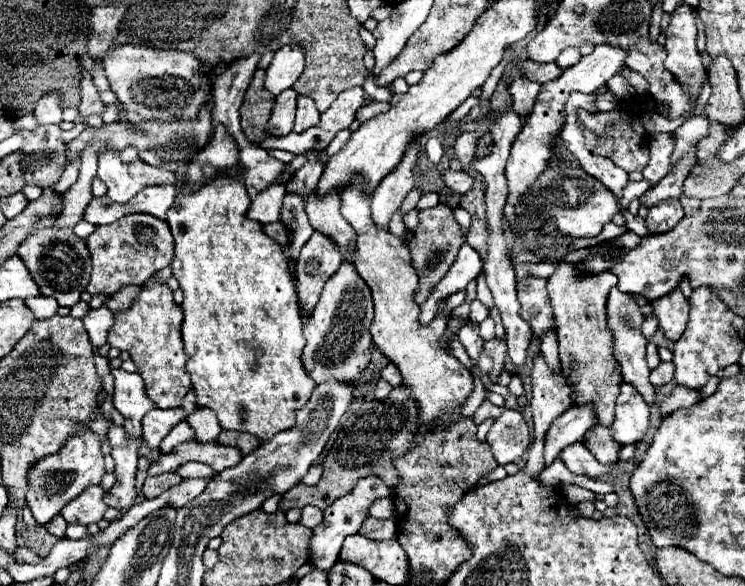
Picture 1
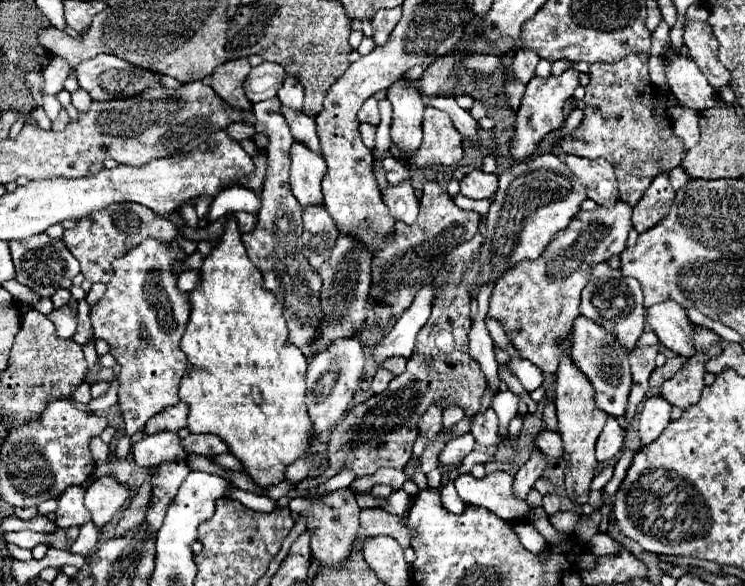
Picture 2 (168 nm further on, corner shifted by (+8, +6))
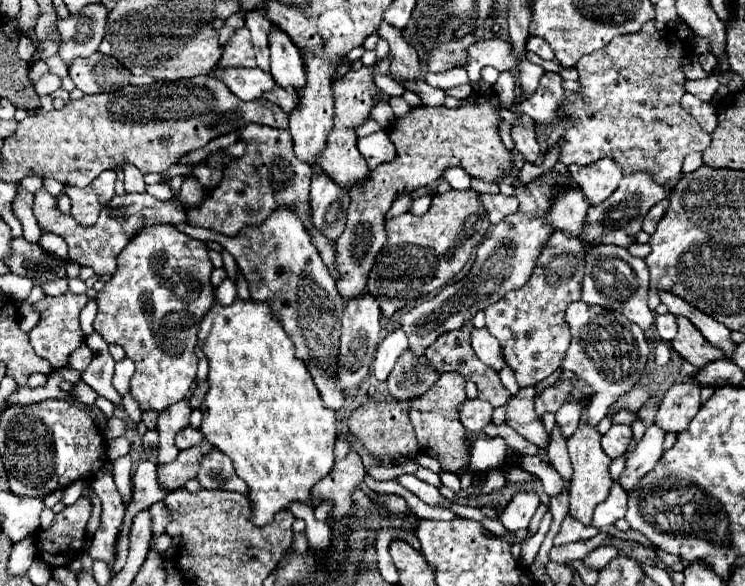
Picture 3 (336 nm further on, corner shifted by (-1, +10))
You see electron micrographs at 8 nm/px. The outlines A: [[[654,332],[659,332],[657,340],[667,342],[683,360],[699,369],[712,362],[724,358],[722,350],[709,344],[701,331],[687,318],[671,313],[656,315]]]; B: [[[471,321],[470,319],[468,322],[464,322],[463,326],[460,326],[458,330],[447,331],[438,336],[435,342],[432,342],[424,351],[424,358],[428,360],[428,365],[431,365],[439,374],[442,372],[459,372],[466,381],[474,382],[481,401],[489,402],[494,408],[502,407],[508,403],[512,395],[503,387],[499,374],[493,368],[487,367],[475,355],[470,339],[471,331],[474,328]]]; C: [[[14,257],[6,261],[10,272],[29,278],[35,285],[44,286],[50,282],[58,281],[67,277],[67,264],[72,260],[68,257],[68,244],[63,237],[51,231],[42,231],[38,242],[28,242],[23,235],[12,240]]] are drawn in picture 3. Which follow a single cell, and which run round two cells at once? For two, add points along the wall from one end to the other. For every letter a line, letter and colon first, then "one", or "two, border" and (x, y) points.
A: two, border (676, 315), (676, 330), (669, 343)
B: one
C: two, border (38, 242), (54, 255), (67, 258)

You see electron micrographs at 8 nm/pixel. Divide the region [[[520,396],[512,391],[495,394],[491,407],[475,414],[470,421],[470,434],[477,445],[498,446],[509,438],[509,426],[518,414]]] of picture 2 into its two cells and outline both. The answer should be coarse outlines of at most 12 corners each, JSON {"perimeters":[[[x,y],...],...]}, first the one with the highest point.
{"perimeters":[[[495,394],[491,407],[499,420],[501,444],[509,438],[510,422],[519,415],[520,396]],[[492,407],[475,414],[470,434],[482,447],[500,445],[498,416]]]}

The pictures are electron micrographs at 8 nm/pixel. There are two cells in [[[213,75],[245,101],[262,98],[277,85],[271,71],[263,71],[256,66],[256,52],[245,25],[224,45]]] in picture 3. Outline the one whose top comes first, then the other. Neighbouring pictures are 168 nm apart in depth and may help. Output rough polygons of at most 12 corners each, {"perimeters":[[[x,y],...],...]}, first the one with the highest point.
{"perimeters":[[[244,25],[232,34],[216,64],[255,67],[256,52]],[[256,65],[215,67],[213,75],[245,101],[262,98],[277,85]]]}

